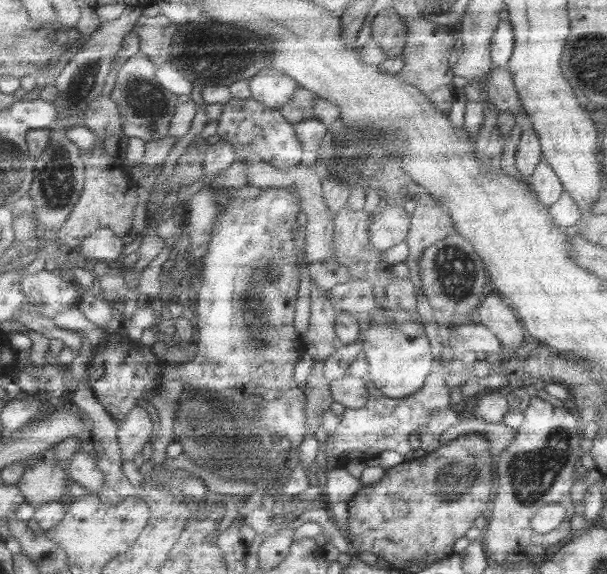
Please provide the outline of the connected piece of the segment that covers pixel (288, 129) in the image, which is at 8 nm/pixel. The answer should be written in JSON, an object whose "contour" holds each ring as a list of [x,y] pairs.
{"contour":[[[253,98],[231,100],[225,104],[223,116],[219,118],[219,138],[237,150],[237,162],[257,154],[279,170],[291,170],[293,166],[303,164],[305,144],[301,144],[301,138],[297,136],[297,126],[293,126],[281,110],[271,110]]]}

